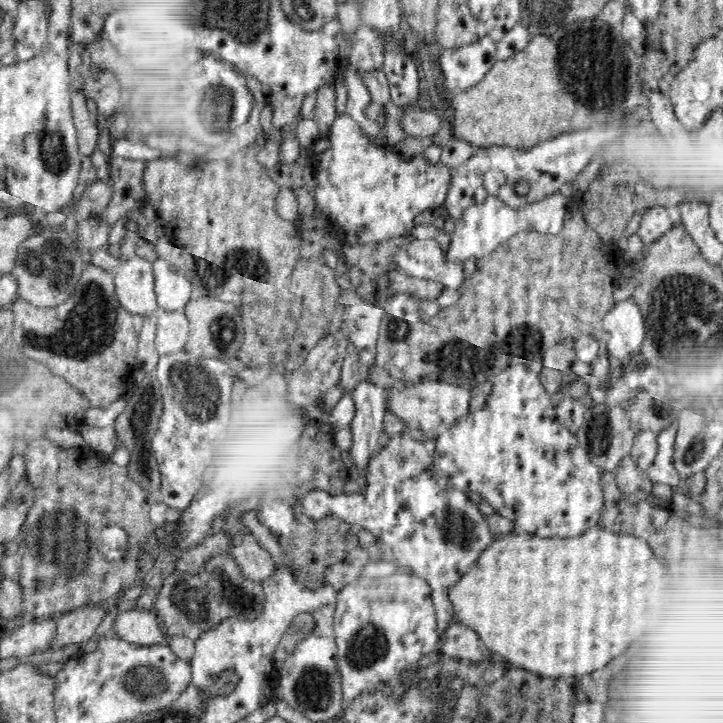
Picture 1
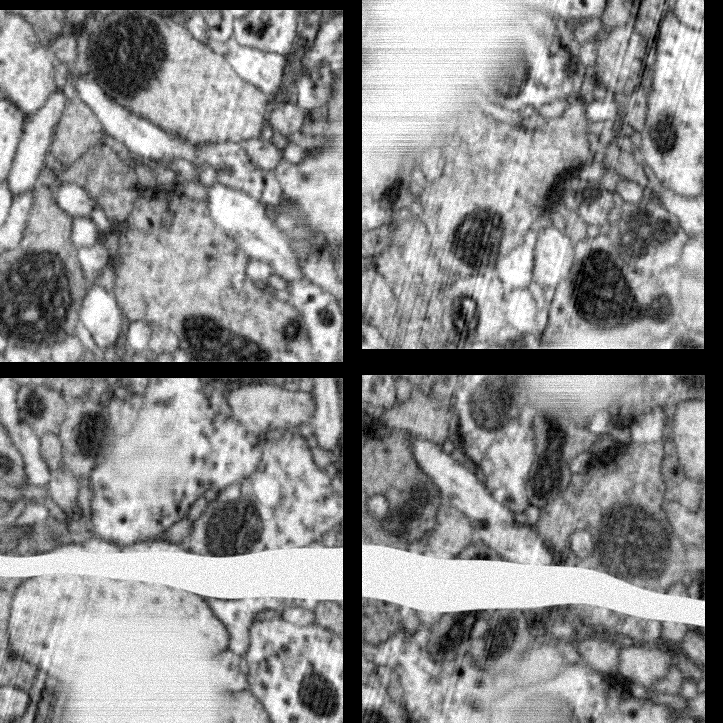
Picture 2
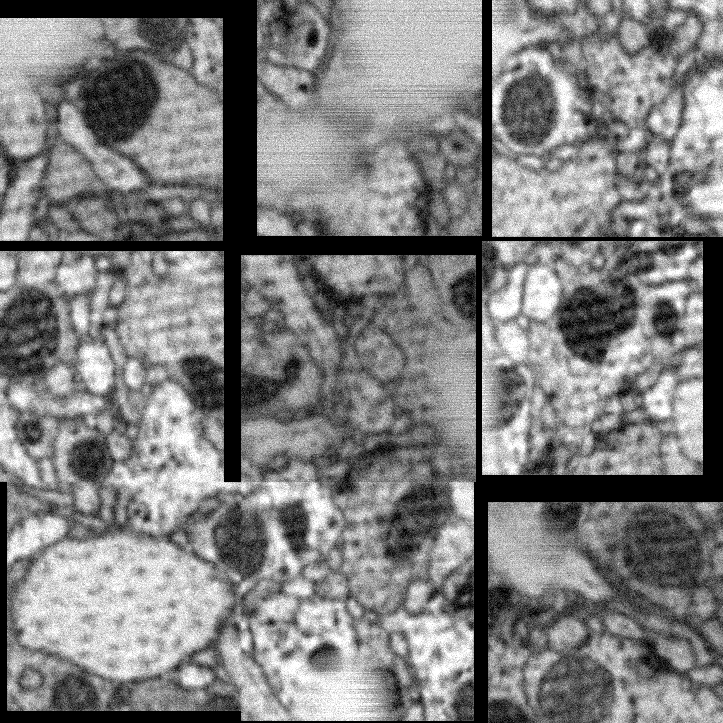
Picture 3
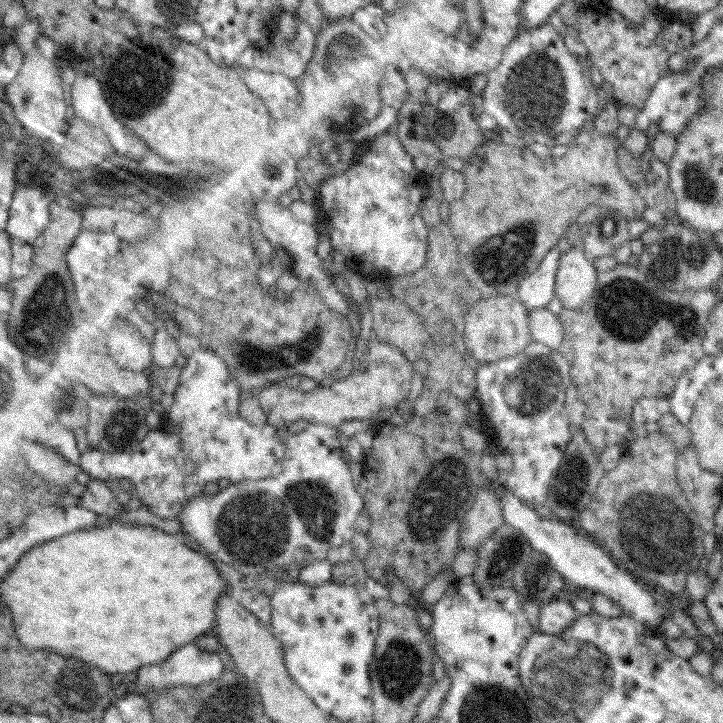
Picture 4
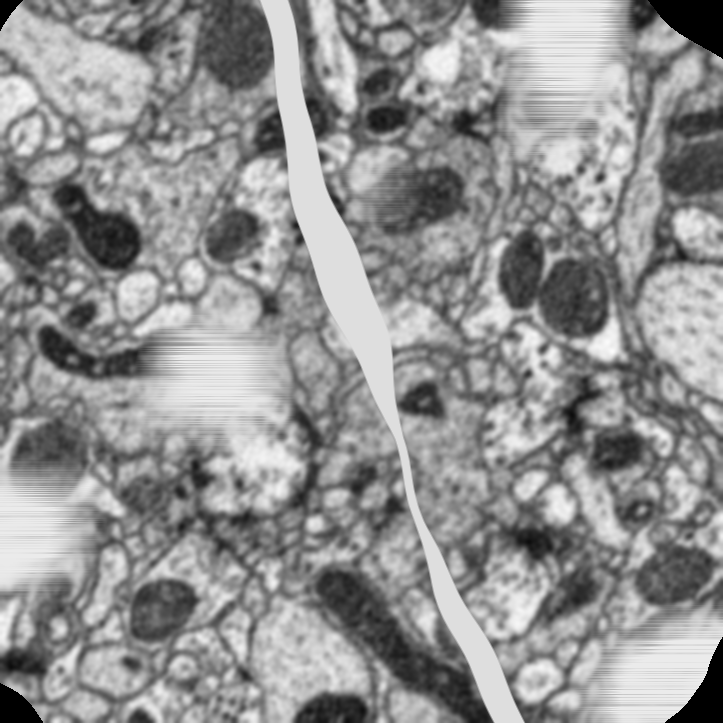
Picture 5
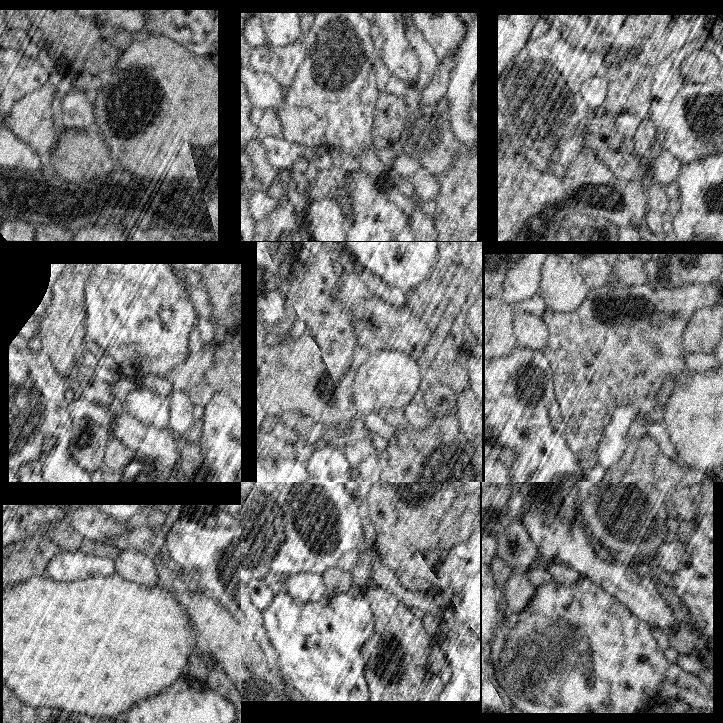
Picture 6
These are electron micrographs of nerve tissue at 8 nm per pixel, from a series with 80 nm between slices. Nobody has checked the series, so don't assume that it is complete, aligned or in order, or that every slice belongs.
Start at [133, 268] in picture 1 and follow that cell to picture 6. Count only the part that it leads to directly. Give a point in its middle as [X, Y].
[562, 289]

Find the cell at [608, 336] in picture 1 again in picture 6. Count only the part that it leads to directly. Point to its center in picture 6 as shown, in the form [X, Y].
[151, 408]

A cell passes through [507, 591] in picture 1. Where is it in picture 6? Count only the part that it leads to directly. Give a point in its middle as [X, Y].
[94, 647]

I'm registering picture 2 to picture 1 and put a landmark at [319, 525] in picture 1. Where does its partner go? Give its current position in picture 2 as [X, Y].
[371, 523]

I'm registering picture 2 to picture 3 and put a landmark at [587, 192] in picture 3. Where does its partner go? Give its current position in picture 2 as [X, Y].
[567, 153]

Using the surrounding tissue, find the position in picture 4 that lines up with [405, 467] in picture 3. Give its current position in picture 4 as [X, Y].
[425, 433]

